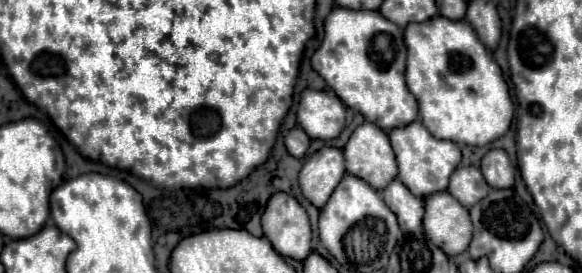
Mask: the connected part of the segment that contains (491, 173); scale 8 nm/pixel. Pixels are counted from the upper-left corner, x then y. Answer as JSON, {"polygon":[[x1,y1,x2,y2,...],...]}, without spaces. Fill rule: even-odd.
{"polygon":[[490,149,482,157,482,173,494,189,508,189,514,185,514,167,504,149]]}

